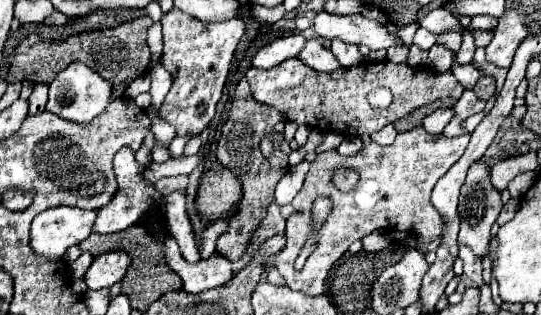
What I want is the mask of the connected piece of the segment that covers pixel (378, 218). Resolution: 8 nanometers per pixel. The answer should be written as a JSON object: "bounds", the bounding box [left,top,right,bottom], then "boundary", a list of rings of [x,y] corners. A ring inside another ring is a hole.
{"bounds":[270,126,470,296],"boundary":[[[420,126],[420,128],[400,132],[394,144],[390,146],[378,146],[376,142],[364,144],[362,150],[354,156],[342,156],[338,150],[320,152],[318,158],[310,164],[308,178],[302,190],[298,192],[298,198],[292,200],[292,206],[296,212],[290,216],[286,224],[288,244],[280,254],[276,254],[270,260],[270,264],[278,268],[278,272],[282,274],[290,290],[300,290],[300,292],[306,292],[308,296],[322,296],[332,264],[350,248],[352,242],[362,240],[374,230],[392,228],[398,232],[414,234],[422,242],[432,242],[440,238],[444,228],[444,218],[432,206],[430,194],[434,184],[440,180],[440,176],[444,176],[452,168],[452,164],[456,164],[462,158],[468,142],[470,142],[470,134],[448,138],[444,134],[428,134]],[[338,166],[348,166],[360,172],[360,190],[346,194],[332,184],[330,178],[334,168]],[[316,196],[328,196],[334,202],[328,222],[320,228],[322,250],[314,250],[314,254],[306,260],[302,270],[294,270],[294,260],[298,258],[298,252],[302,250],[312,230],[310,208]]]}

